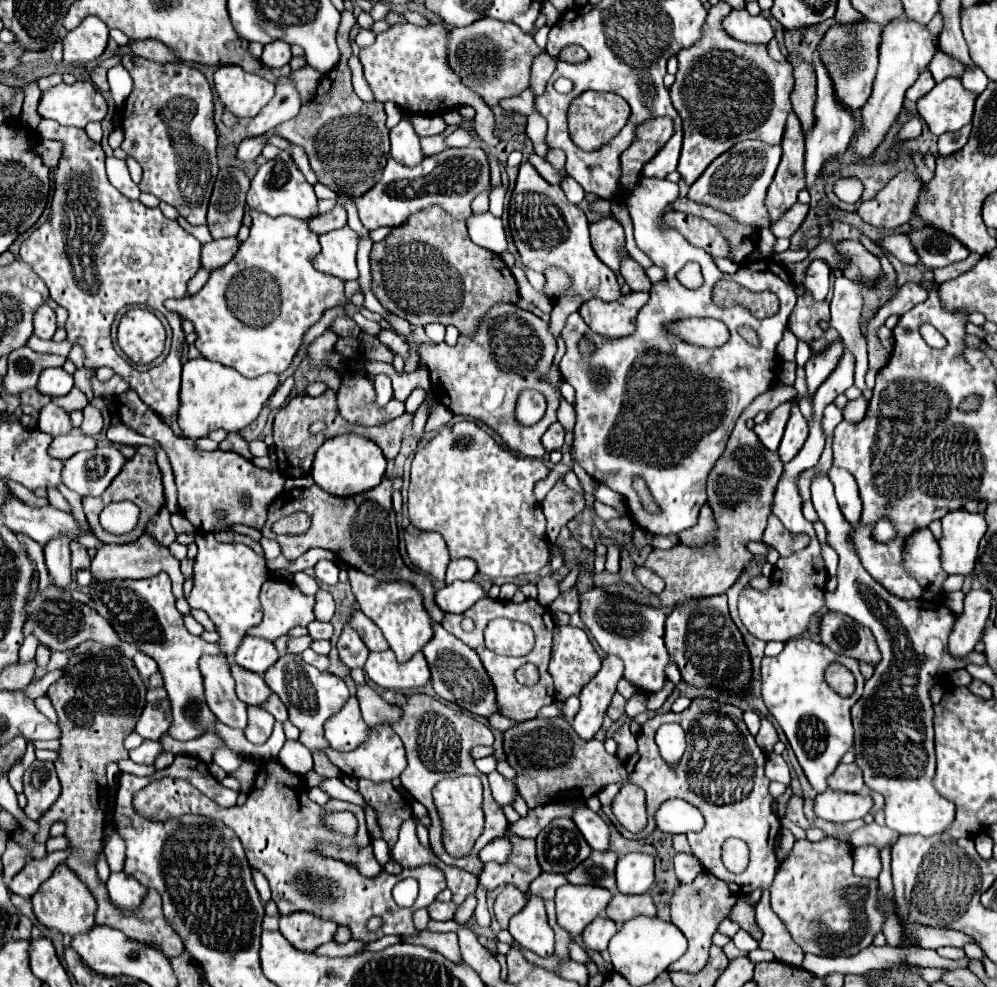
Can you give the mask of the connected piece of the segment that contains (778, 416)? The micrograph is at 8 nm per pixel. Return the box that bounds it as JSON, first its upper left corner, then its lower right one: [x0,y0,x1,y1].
[754,402,790,450]

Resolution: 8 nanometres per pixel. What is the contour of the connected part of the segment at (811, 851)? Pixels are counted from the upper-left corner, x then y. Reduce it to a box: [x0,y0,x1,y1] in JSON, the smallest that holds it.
[770,836,974,956]

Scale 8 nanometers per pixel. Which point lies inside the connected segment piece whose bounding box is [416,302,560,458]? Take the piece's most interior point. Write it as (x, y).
(512, 350)

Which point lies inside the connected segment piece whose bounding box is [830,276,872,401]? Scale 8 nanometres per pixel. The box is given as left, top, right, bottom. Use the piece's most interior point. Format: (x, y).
(846, 304)

